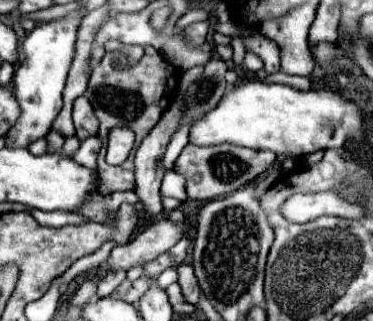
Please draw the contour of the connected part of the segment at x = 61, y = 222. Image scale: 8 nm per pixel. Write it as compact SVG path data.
M32 209L30 214L40 225L52 227L62 227L68 224L81 224L88 221L88 218L71 212L52 211L44 212L38 209Z

